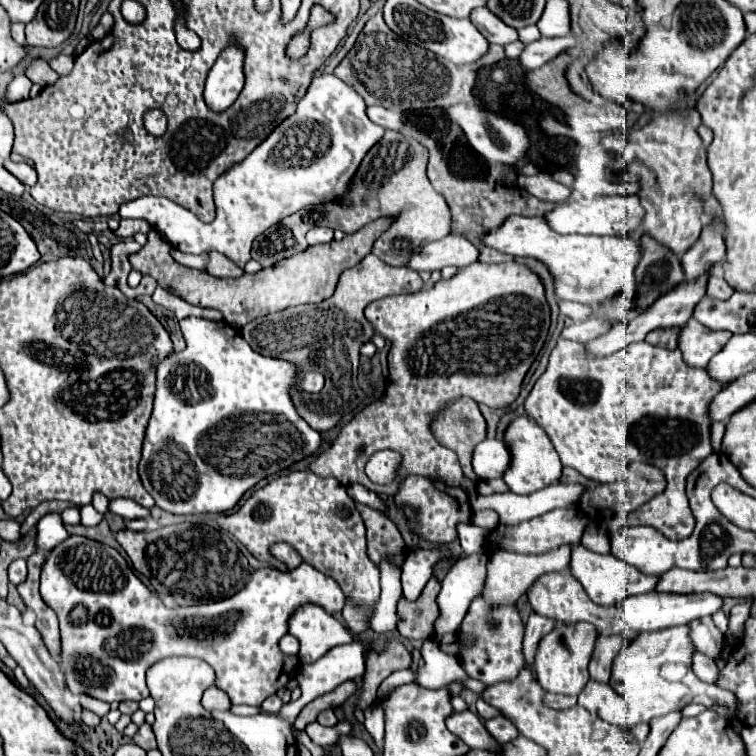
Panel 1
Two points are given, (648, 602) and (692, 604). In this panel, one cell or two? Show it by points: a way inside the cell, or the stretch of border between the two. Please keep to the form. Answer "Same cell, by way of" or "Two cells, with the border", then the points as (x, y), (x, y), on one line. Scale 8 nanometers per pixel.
Same cell, by way of (656, 613)

